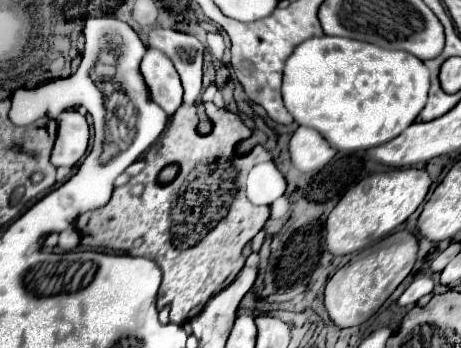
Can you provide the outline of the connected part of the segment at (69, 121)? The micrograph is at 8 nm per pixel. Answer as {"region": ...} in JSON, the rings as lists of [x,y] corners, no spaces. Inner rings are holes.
{"region":[[[67,110],[57,118],[57,140],[51,152],[51,162],[55,166],[75,166],[85,154],[89,144],[89,126],[83,114],[77,110]]]}

